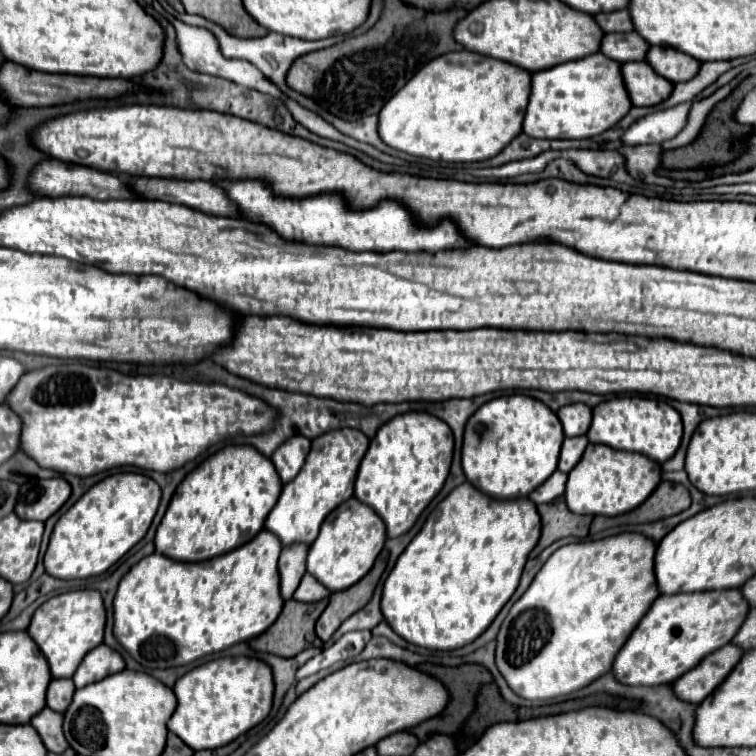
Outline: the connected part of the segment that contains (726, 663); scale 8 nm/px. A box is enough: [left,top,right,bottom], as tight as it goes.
[672,643,742,705]

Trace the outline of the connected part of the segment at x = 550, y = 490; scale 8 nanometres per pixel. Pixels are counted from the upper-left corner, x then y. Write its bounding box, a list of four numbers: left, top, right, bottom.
[528,471,566,505]

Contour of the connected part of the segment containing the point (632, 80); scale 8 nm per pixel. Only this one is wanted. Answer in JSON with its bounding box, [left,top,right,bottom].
[622,61,672,105]

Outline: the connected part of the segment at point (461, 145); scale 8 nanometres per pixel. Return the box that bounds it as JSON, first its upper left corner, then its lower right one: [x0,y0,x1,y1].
[378,51,530,161]

